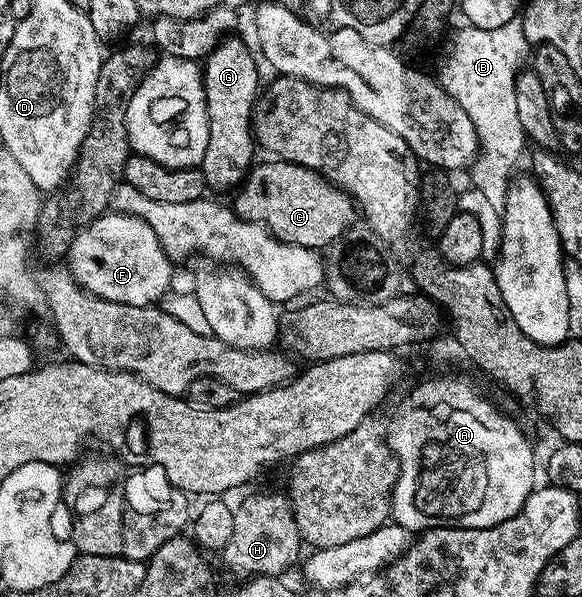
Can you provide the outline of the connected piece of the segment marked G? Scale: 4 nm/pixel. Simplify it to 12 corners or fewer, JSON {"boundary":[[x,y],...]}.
{"boundary":[[228,36],[202,62],[208,190],[256,160],[256,54]]}

